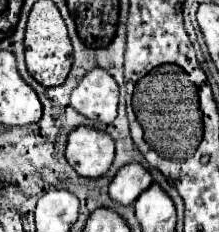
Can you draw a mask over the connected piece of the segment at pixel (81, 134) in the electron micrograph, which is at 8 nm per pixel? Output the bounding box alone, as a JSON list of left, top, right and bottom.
[65,126,113,180]

